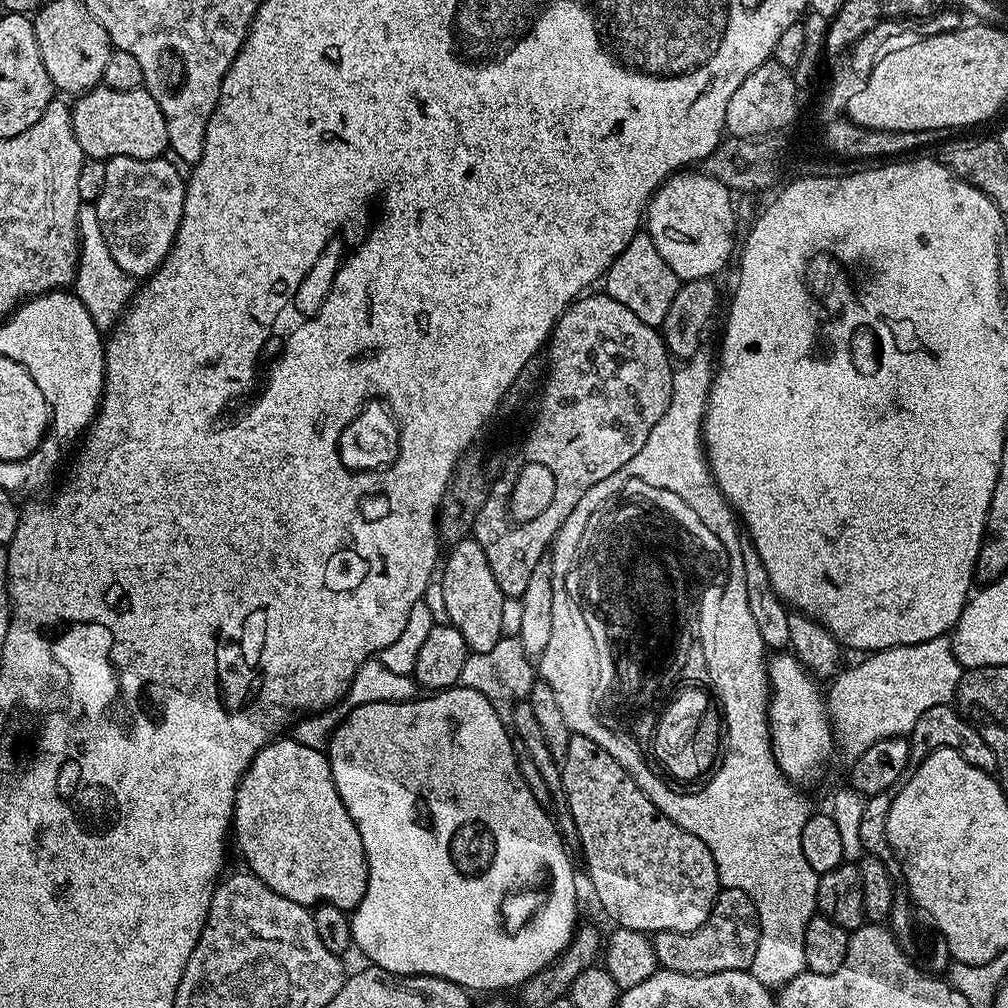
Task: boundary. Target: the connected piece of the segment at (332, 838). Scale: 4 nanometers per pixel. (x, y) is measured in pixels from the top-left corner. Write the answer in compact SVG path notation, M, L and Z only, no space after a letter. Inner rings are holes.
M291 738L273 739L252 759L236 787L236 804L232 808L232 828L236 844L244 851L247 871L256 876L274 894L290 898L305 906L329 904L345 910L359 906L368 885L368 859L362 846L362 834L346 810L334 786L327 755L321 749L302 746Z

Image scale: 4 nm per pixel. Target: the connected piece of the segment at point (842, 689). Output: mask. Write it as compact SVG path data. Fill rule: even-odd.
M939 636L930 642L918 642L914 646L894 646L865 655L861 660L864 661L853 668L845 667L837 672L830 684L832 690L830 688L826 694L835 743L848 758L866 754L866 750L870 750L874 742L882 742L882 738L907 737L914 722L918 722L918 718L922 718L930 706L942 706L955 697L962 671L956 655L952 653L952 641L948 636Z

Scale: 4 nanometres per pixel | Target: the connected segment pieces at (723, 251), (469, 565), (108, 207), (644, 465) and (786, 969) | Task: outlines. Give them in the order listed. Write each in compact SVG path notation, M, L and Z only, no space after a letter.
M704 170L673 172L653 192L646 209L646 231L654 246L658 246L658 254L666 258L666 266L682 282L715 277L731 256L733 259L738 236L736 240L736 208L731 195L727 184Z
M471 538L460 540L451 545L452 552L442 564L444 576L439 577L446 609L449 615L448 623L453 624L466 638L466 646L472 652L490 651L505 635L506 626L502 622L502 610L506 599L504 592L498 586L494 570L490 570L490 562L486 562L486 554L482 546Z
M119 156L106 162L106 182L102 182L102 194L94 201L98 226L102 226L102 238L106 238L110 258L122 266L127 276L153 276L176 240L184 213L186 187L185 177L180 177L179 170L168 158L147 160Z
M707 350L695 352L673 371L670 406L666 406L666 414L658 418L654 430L650 430L646 446L642 446L642 450L638 450L638 454L634 454L634 458L630 458L630 462L626 462L622 470L614 470L610 478L602 478L602 482L590 486L590 490L586 490L586 494L578 498L578 506L574 506L570 516L557 530L556 537L550 545L551 556L553 554L550 556L550 563L553 569L562 569L570 563L584 523L589 521L589 513L598 507L598 502L611 500L620 492L622 482L630 474L641 476L643 480L652 481L653 484L665 484L674 492L679 492L680 497L687 501L687 505L699 517L703 517L708 528L716 532L716 537L724 540L729 550L739 553L742 532L738 527L738 517L716 484L716 479L712 477L712 468L708 465L708 457L704 451L704 412L708 409L708 391L712 388L713 375L714 356Z
M736 559L731 584L704 616L704 652L711 664L716 688L720 688L720 696L724 696L728 725L732 727L728 764L724 764L724 772L716 776L716 784L712 784L704 796L689 798L669 794L668 788L662 787L660 780L654 779L652 772L644 768L629 743L598 727L596 704L591 695L597 671L602 667L602 650L594 642L594 635L585 625L578 606L574 606L563 590L554 594L550 640L552 644L546 642L546 650L538 657L539 679L554 690L566 726L575 735L598 742L598 746L638 782L650 802L654 802L670 822L706 842L723 887L742 890L752 899L760 919L758 954L754 954L750 969L752 976L770 990L798 978L808 967L804 939L810 918L818 912L816 895L820 877L814 866L806 862L806 854L802 854L802 826L806 826L810 815L808 800L800 793L803 791L782 774L772 753L768 733L769 657L762 634L758 634L758 626L750 614L743 562Z

